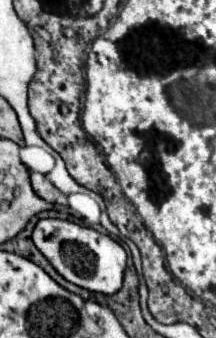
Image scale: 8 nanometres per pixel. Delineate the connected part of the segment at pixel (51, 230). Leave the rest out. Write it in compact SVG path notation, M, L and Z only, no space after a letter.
M44 218L36 224L32 240L64 280L90 292L100 292L108 296L116 294L122 288L122 278L126 270L126 250L110 236L68 220Z

